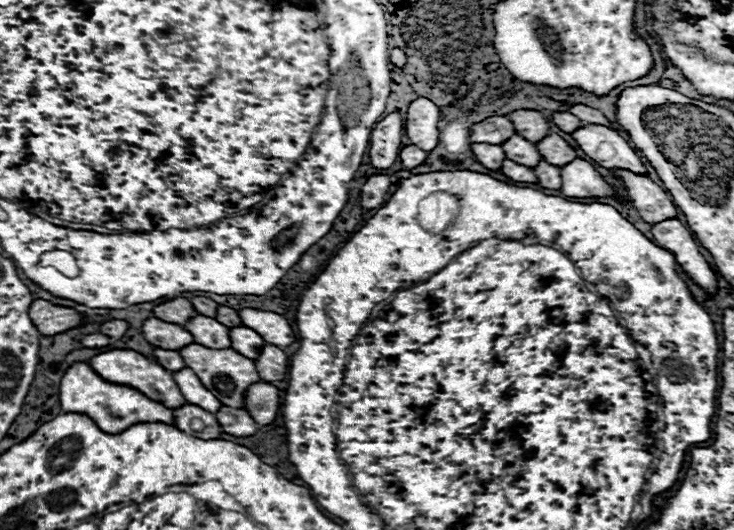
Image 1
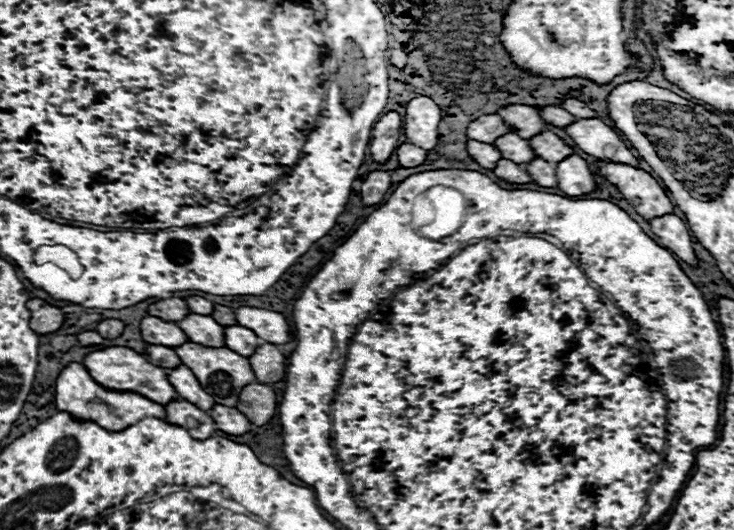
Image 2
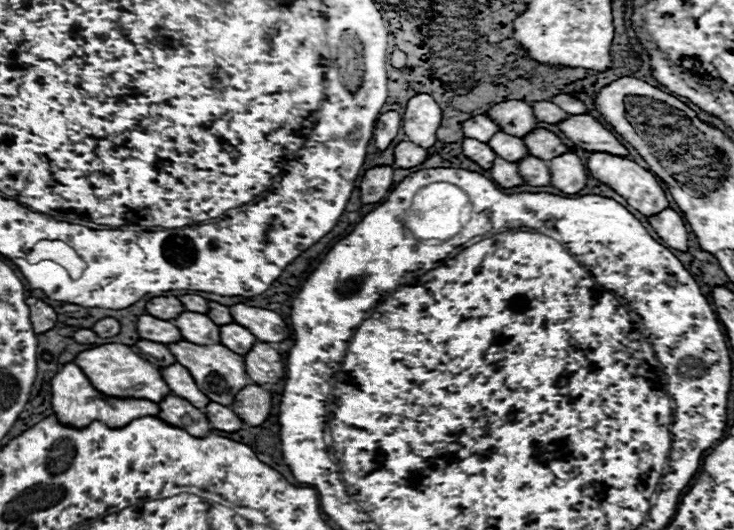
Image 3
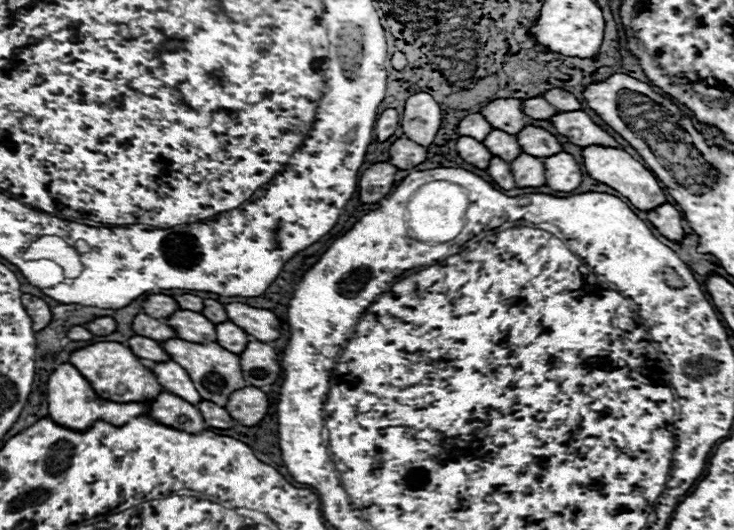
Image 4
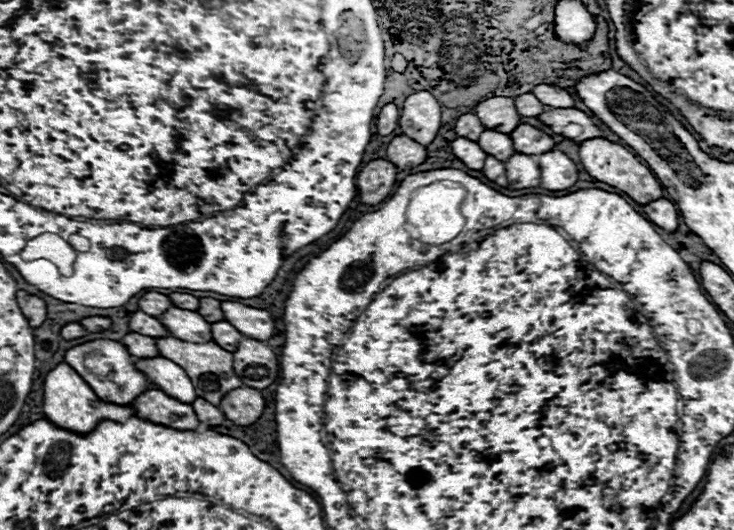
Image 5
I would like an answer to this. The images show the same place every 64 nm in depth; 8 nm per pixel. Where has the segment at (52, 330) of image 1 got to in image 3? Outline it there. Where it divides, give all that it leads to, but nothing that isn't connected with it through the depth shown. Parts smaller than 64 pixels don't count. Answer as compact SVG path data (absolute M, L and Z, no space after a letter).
M26 298L26 304L30 308L30 322L32 322L34 332L42 334L42 332L48 332L56 326L58 314L52 306L48 306L46 302L42 302L38 298Z

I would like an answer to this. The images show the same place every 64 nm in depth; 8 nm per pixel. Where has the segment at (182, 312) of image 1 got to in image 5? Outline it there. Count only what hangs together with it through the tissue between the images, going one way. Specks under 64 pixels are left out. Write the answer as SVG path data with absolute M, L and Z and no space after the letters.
M146 292L140 300L138 300L138 306L142 312L154 316L154 318L160 318L168 308L172 308L174 304L170 302L168 296L164 294L158 294L158 292Z

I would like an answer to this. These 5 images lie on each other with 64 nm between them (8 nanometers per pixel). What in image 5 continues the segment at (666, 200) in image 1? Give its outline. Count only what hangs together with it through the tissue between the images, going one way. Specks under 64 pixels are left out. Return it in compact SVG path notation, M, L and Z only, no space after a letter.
M594 138L588 142L580 144L580 162L584 166L584 170L600 182L606 182L618 190L622 190L626 196L630 196L636 204L650 204L652 200L658 200L664 196L664 190L658 182L658 178L636 160L634 154L630 154L624 146L614 144L610 140L602 140L602 138Z

